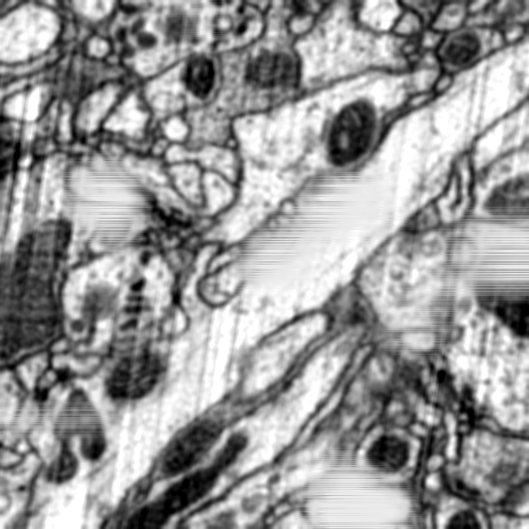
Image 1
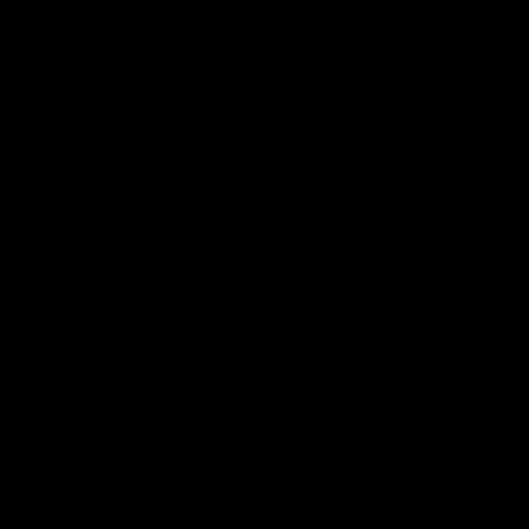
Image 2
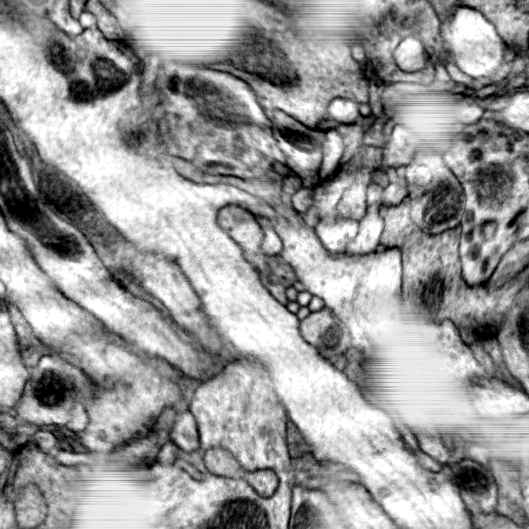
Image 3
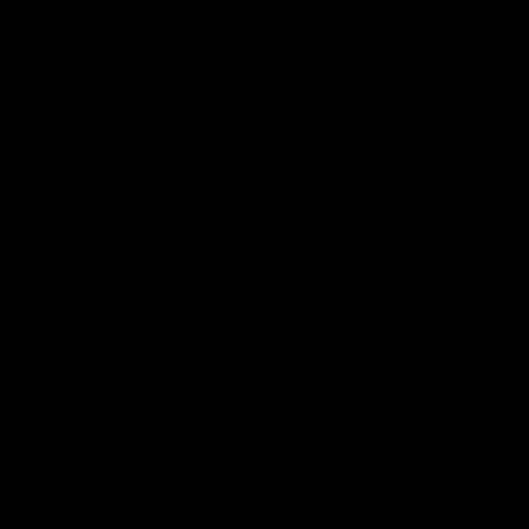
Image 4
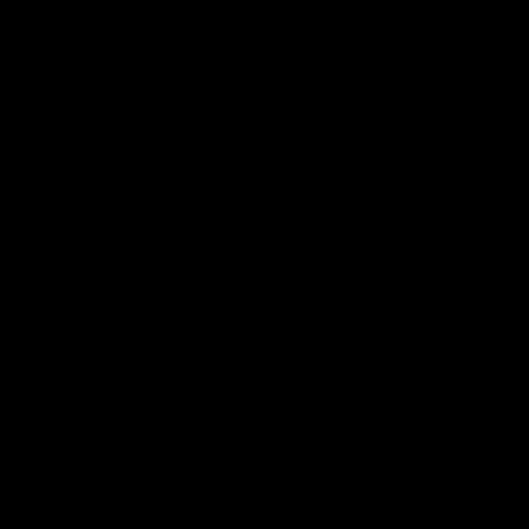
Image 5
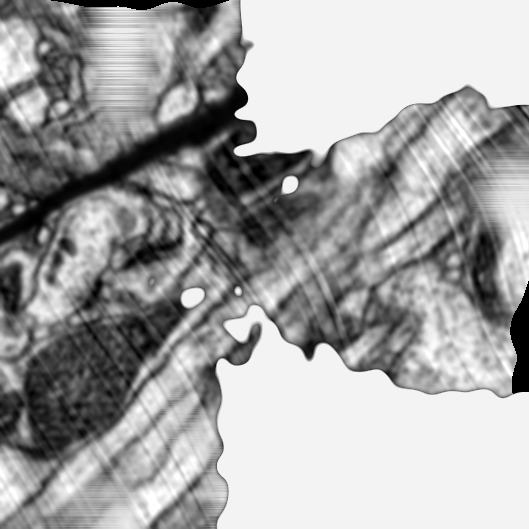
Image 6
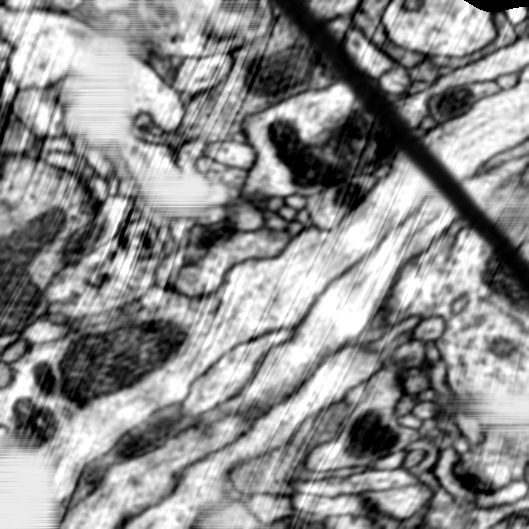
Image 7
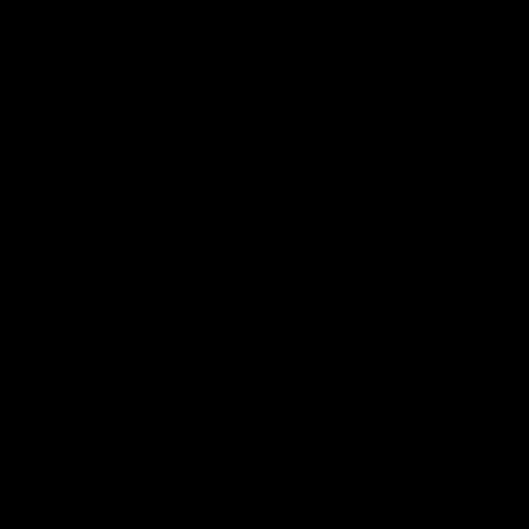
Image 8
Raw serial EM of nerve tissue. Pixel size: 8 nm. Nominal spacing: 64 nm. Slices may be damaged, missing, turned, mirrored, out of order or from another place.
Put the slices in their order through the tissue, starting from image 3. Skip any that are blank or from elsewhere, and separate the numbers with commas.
3, 1, 7, 6

